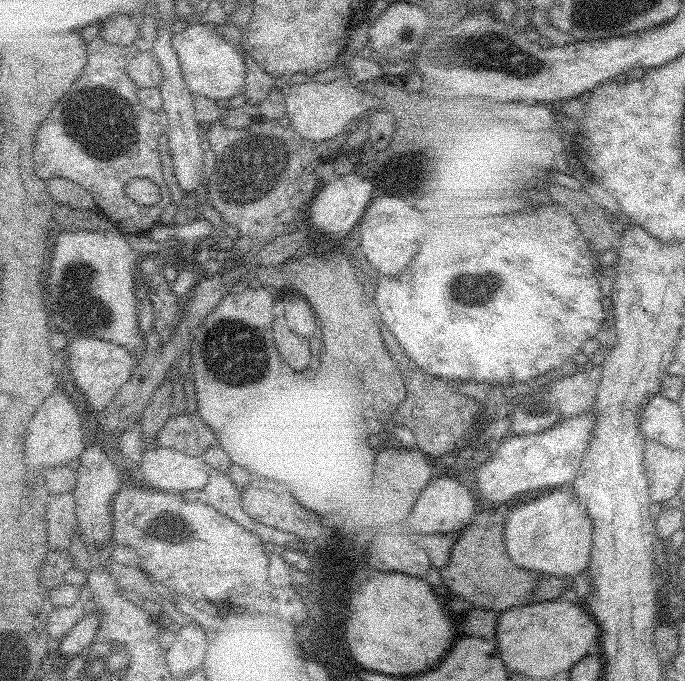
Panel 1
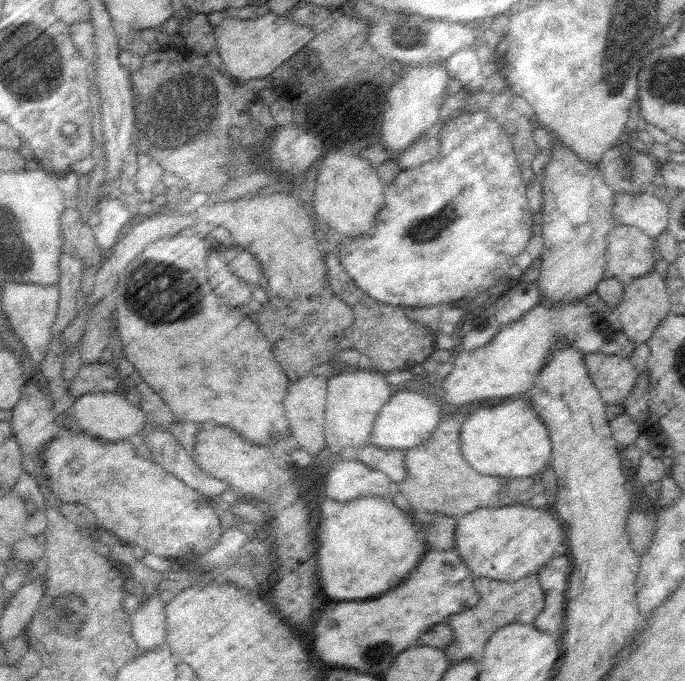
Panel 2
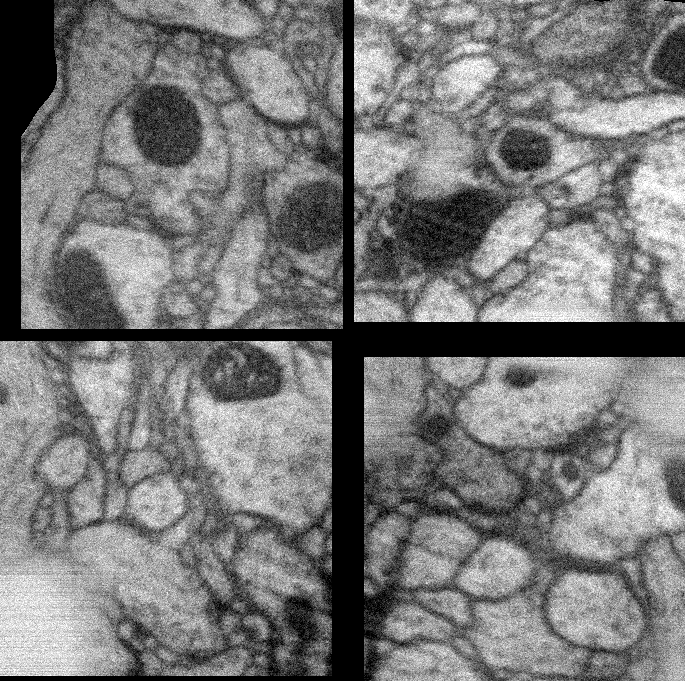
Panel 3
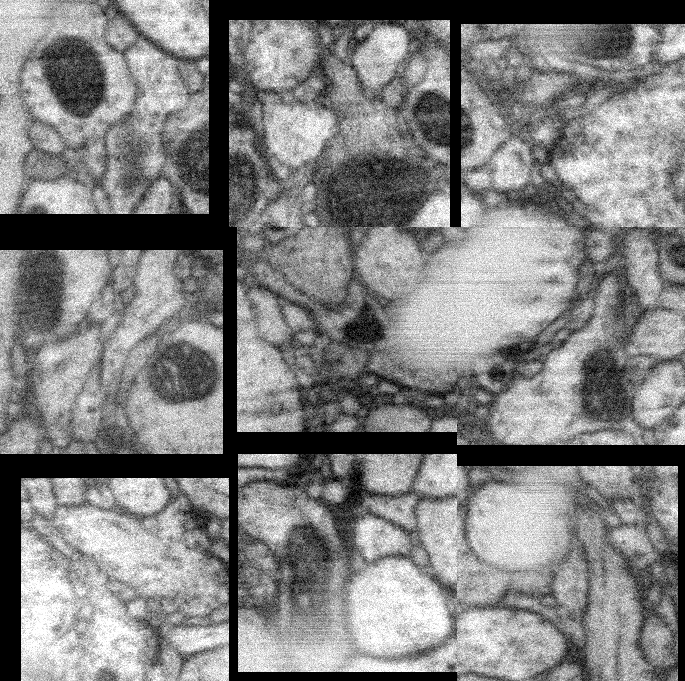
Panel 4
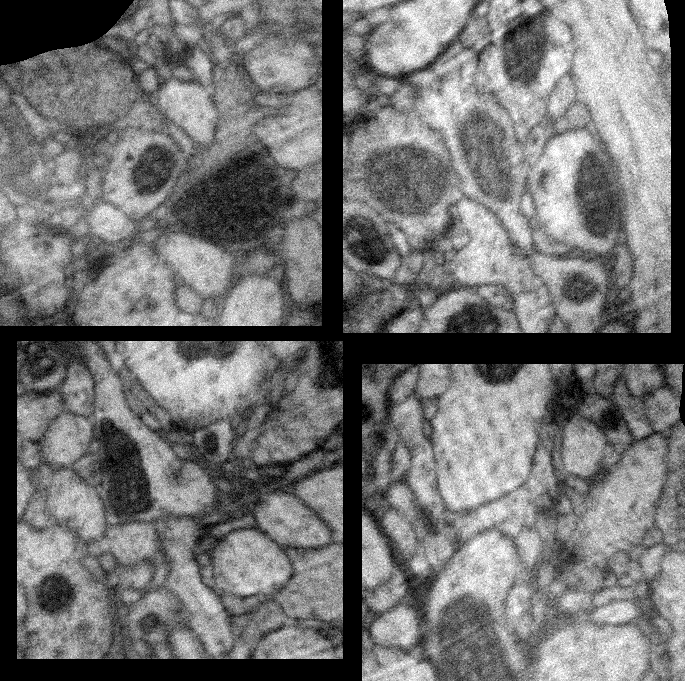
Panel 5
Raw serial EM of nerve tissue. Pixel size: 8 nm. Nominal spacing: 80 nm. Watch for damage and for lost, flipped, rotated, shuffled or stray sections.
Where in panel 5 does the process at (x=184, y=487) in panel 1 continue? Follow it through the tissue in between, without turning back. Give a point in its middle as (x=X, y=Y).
(x=582, y=443)

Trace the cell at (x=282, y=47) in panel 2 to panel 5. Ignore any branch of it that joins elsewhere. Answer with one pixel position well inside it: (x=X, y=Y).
(x=295, y=139)

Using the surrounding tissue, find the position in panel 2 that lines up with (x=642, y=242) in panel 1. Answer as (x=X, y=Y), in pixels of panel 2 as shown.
(x=560, y=143)

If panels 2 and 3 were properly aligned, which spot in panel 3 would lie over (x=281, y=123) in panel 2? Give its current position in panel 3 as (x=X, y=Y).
(x=390, y=234)

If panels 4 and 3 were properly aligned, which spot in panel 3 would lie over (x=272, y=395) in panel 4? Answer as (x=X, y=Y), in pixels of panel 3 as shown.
(x=304, y=448)

